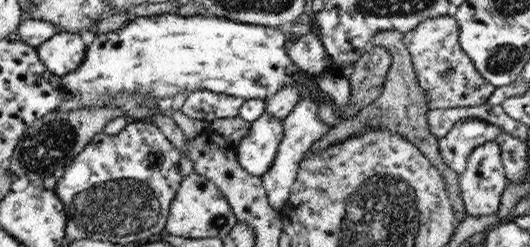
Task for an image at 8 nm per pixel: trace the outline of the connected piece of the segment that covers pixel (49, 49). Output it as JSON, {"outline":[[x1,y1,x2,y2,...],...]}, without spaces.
{"outline":[[60,32,37,48,40,60,55,75,64,76,80,68,87,46,79,33]]}

